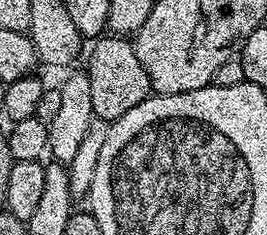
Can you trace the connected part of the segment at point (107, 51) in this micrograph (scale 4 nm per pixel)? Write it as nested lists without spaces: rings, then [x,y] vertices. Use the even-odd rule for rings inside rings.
[[[103,35],[92,45],[95,46],[92,47],[91,54],[90,49],[86,54],[85,72],[93,98],[93,111],[98,120],[110,123],[125,115],[125,111],[137,107],[137,103],[152,96],[153,90],[149,75],[145,75],[145,67],[141,67],[141,59],[137,59],[134,44],[126,36]]]

